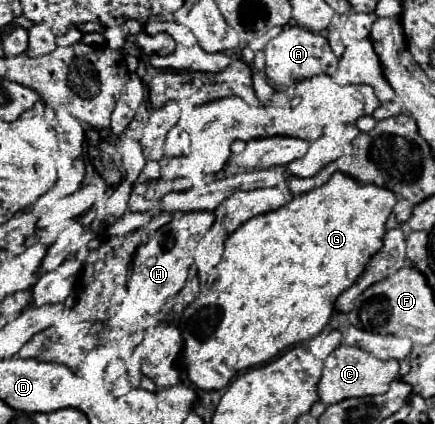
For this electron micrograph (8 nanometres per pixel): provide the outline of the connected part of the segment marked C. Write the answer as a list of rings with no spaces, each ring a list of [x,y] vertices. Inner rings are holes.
[[[350,344],[338,346],[326,360],[322,376],[316,384],[318,398],[324,404],[338,402],[348,396],[372,396],[372,394],[384,394],[392,380],[398,378],[398,360],[378,360],[370,352],[364,352],[364,348],[356,348]]]

